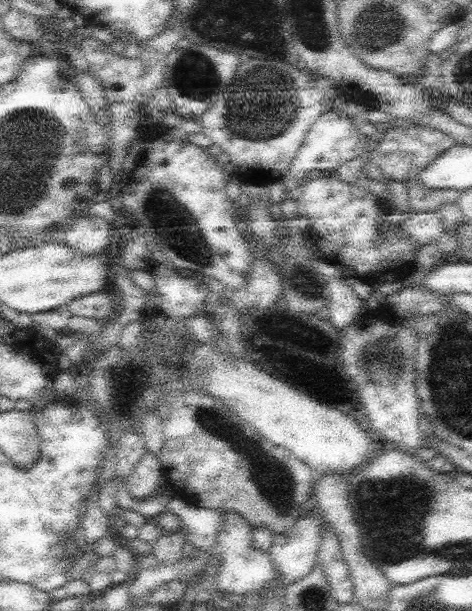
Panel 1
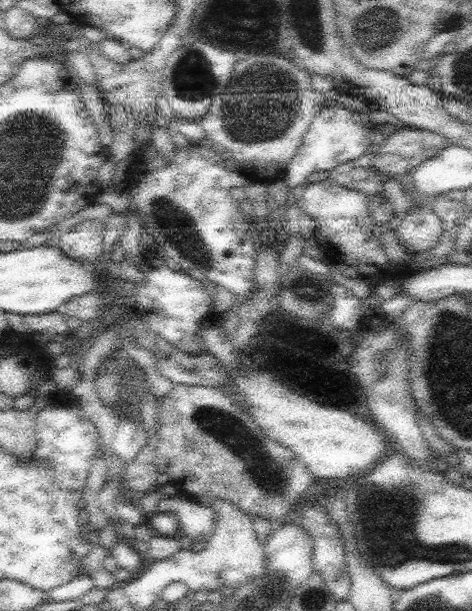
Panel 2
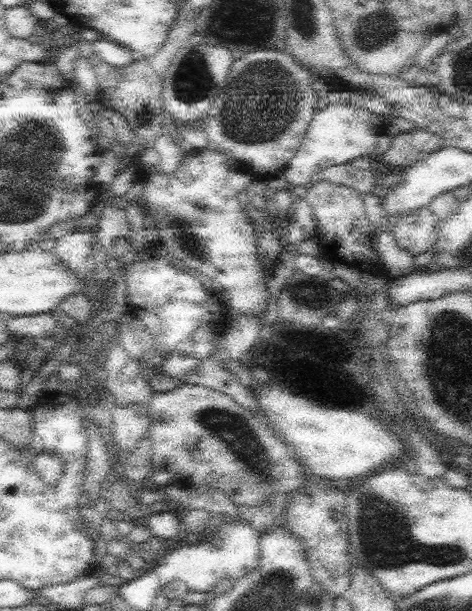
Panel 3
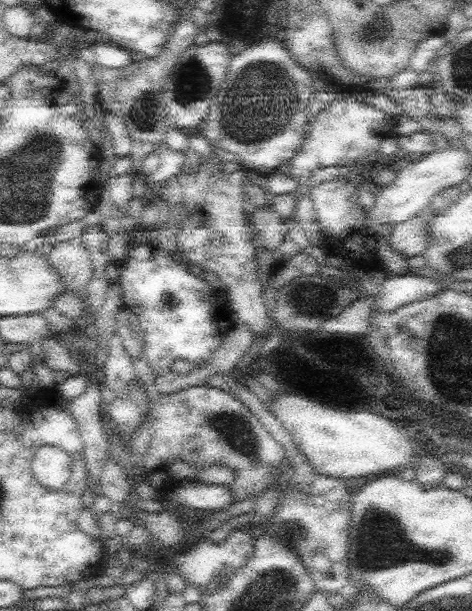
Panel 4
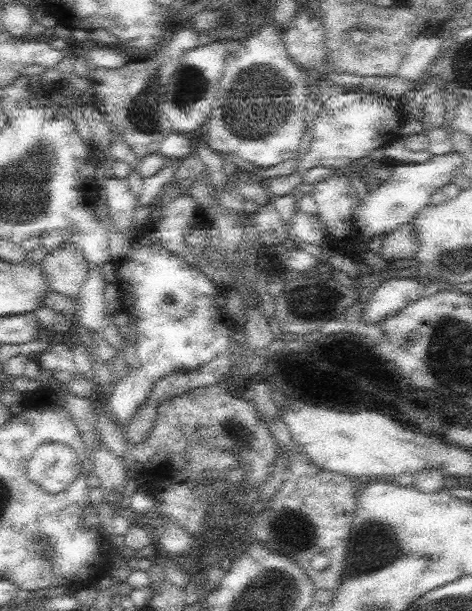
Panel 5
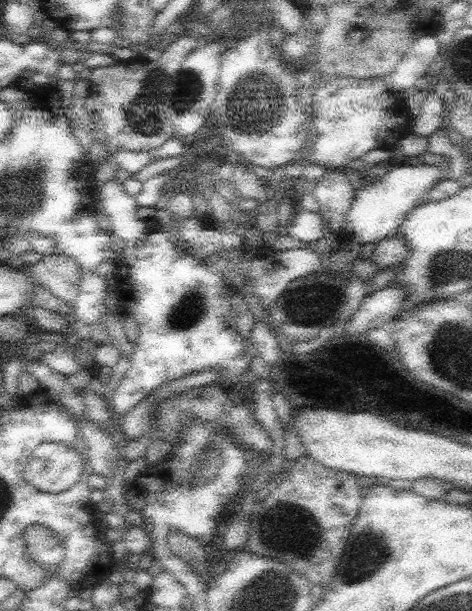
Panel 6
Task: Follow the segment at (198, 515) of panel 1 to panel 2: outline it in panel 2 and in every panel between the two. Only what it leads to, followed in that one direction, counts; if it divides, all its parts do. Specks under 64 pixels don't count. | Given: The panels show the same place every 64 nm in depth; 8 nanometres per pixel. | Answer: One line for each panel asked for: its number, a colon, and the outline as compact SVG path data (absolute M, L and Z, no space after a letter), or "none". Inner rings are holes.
2: M177 496L161 498L153 512L157 512L157 514L161 514L161 512L177 514L181 534L193 538L197 546L203 546L213 536L213 530L215 530L215 524L217 524L217 514L215 514L213 508L193 504L185 498L177 498Z

